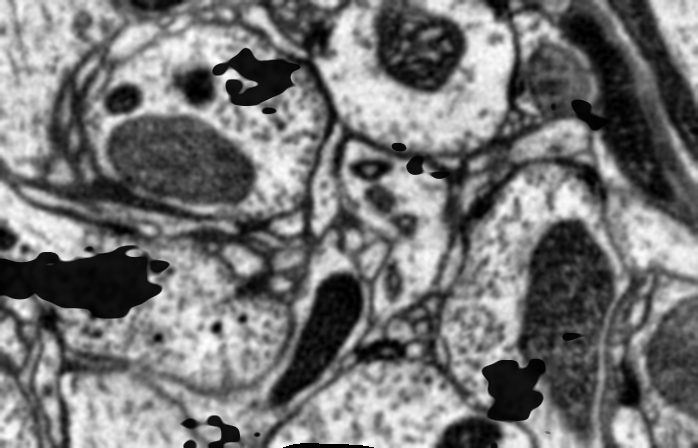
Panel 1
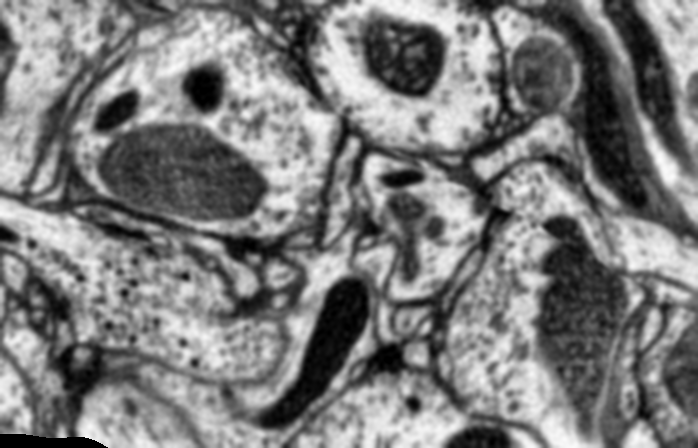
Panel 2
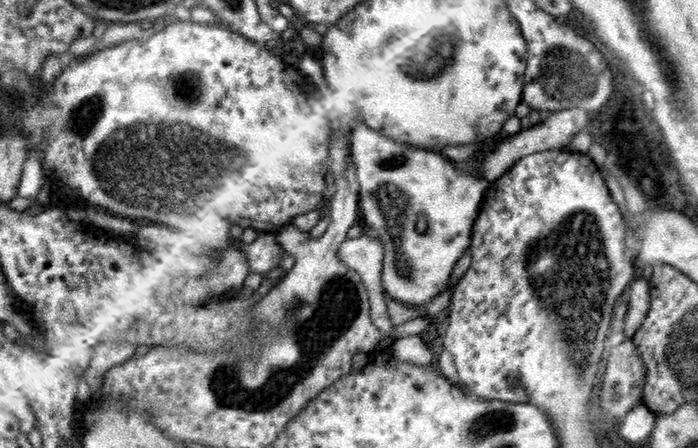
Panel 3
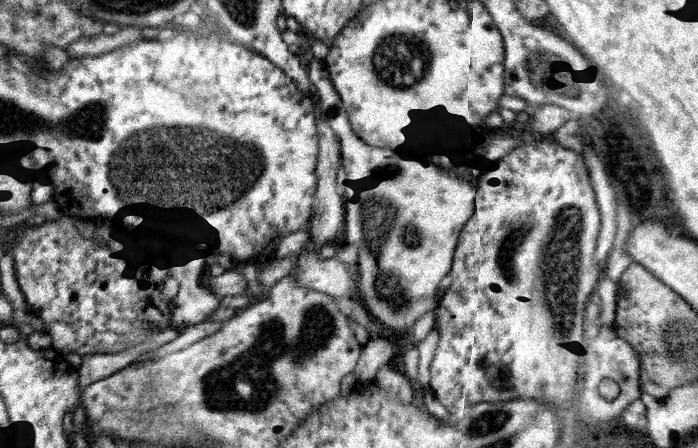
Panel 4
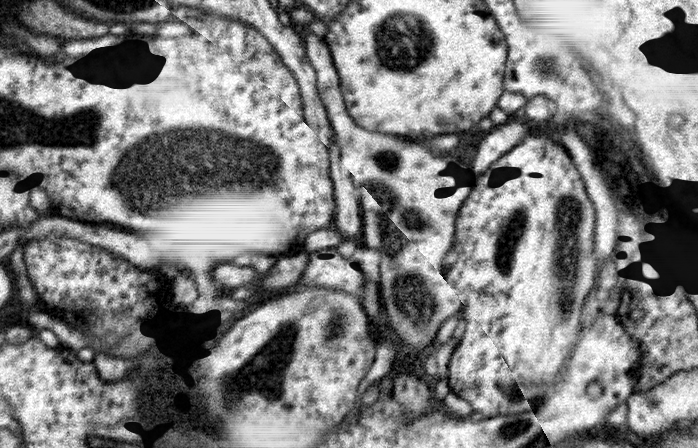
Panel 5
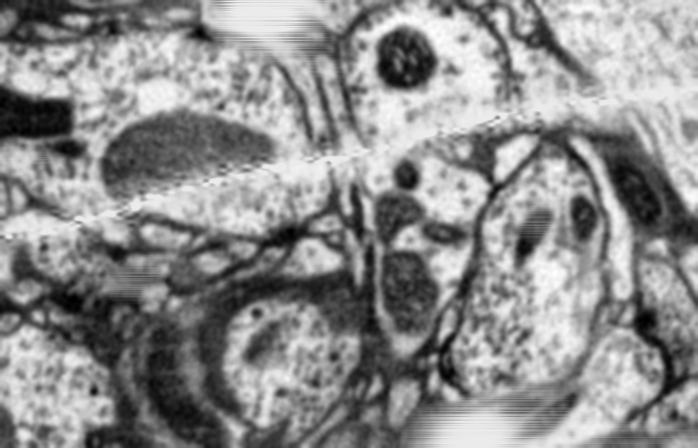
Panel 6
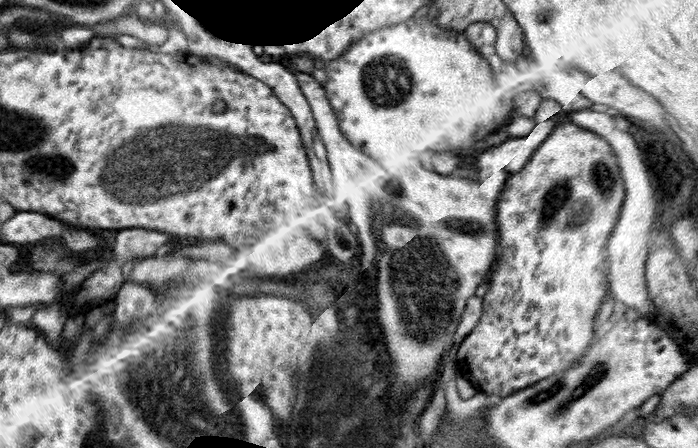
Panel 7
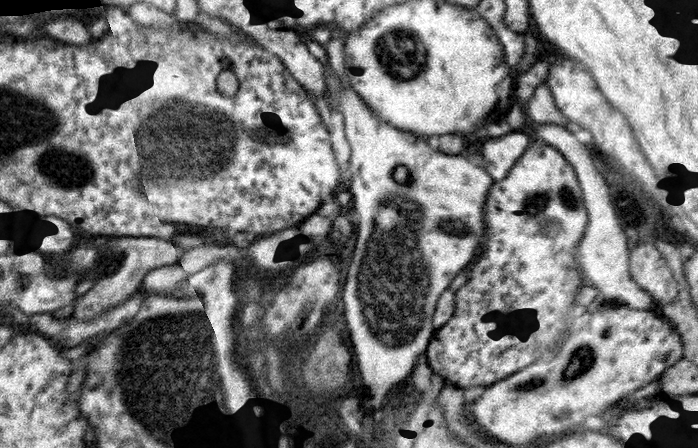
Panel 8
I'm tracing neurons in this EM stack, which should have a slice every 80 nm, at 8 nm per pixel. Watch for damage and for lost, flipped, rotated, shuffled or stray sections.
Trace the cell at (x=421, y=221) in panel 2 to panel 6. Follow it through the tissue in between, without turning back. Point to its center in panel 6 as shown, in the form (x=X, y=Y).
(x=414, y=278)

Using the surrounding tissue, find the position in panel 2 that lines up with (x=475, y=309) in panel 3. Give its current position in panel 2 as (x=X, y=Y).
(x=479, y=311)

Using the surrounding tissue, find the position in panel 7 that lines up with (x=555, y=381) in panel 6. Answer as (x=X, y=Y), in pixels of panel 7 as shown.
(x=566, y=374)

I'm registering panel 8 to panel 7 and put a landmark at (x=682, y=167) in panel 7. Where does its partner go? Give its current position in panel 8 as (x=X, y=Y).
(x=649, y=204)

